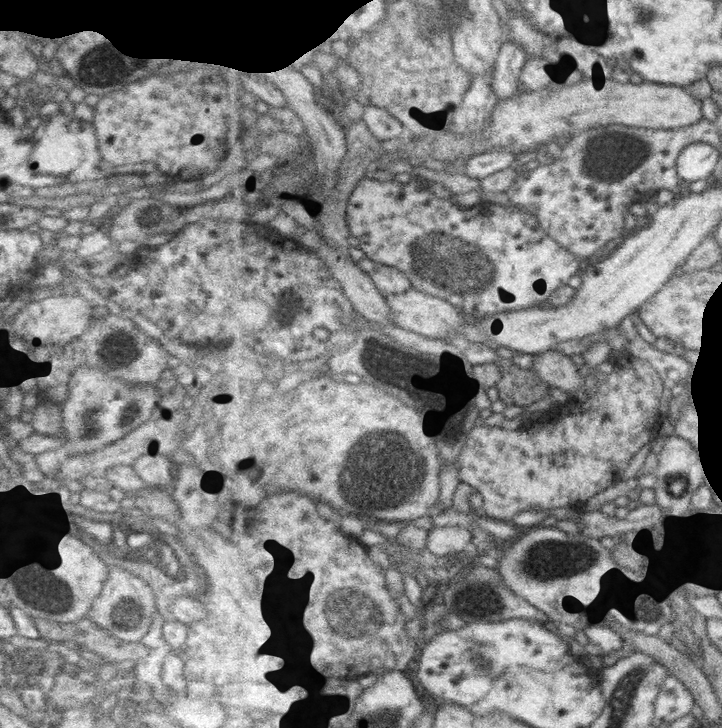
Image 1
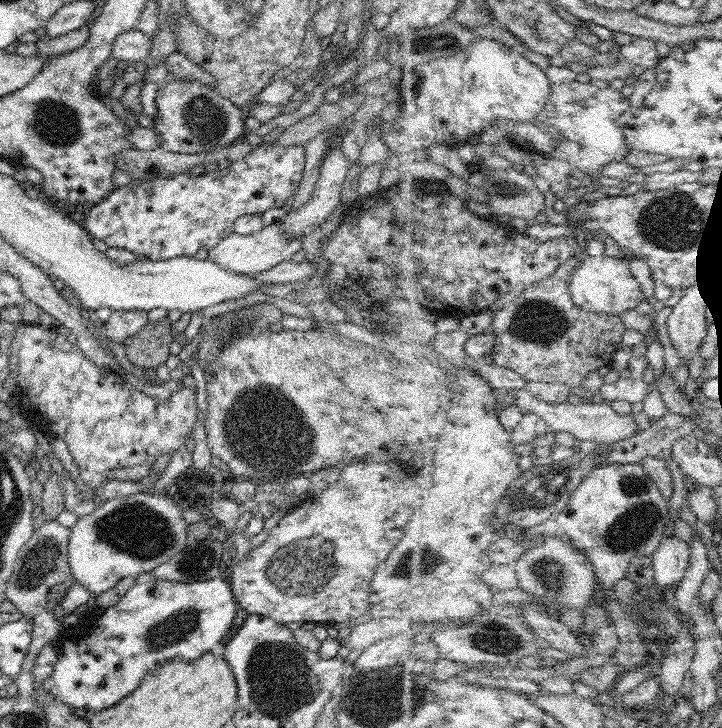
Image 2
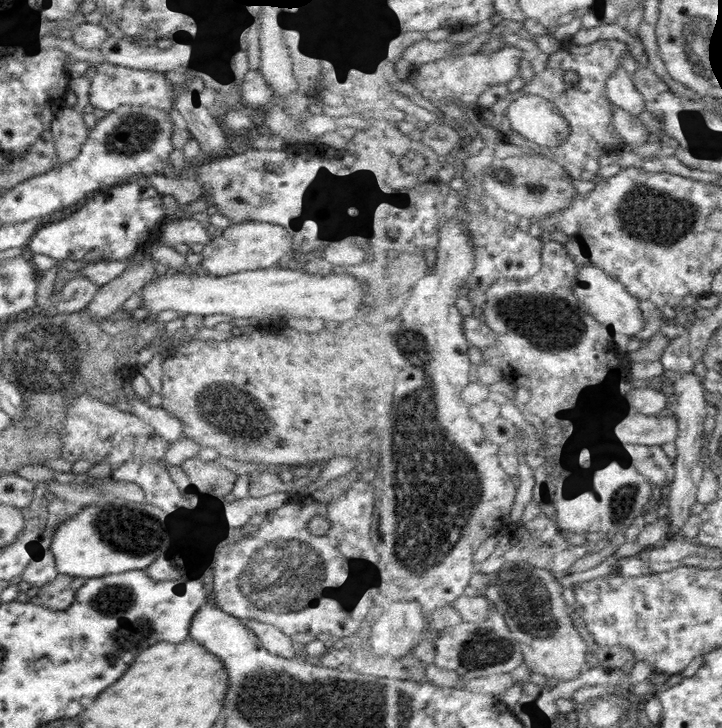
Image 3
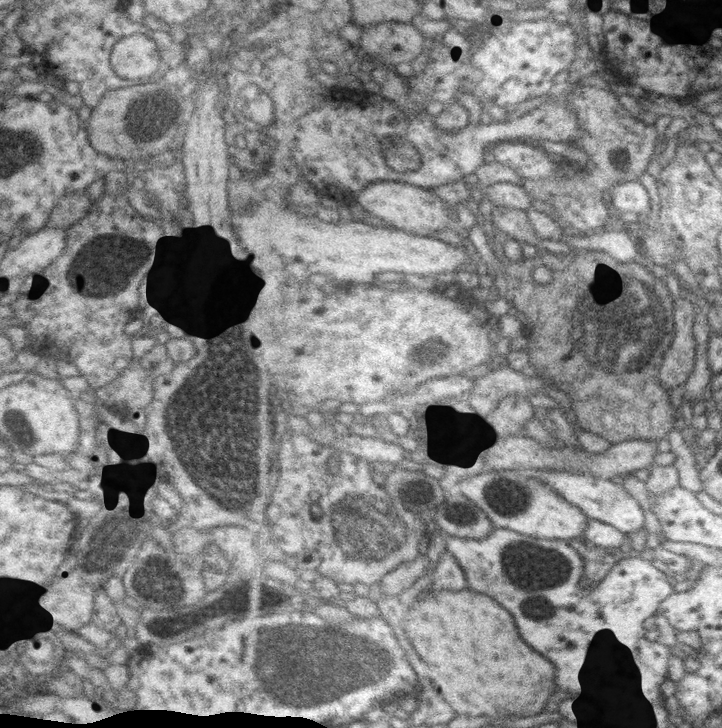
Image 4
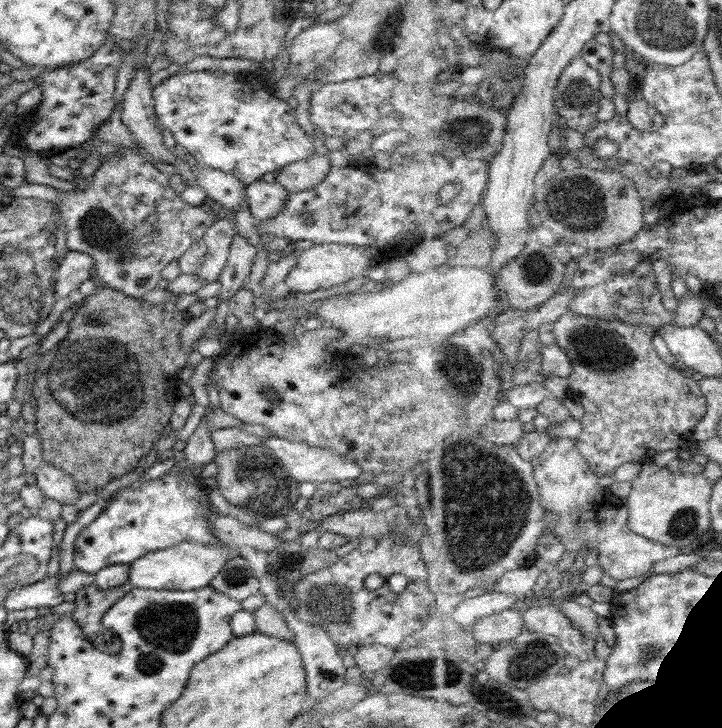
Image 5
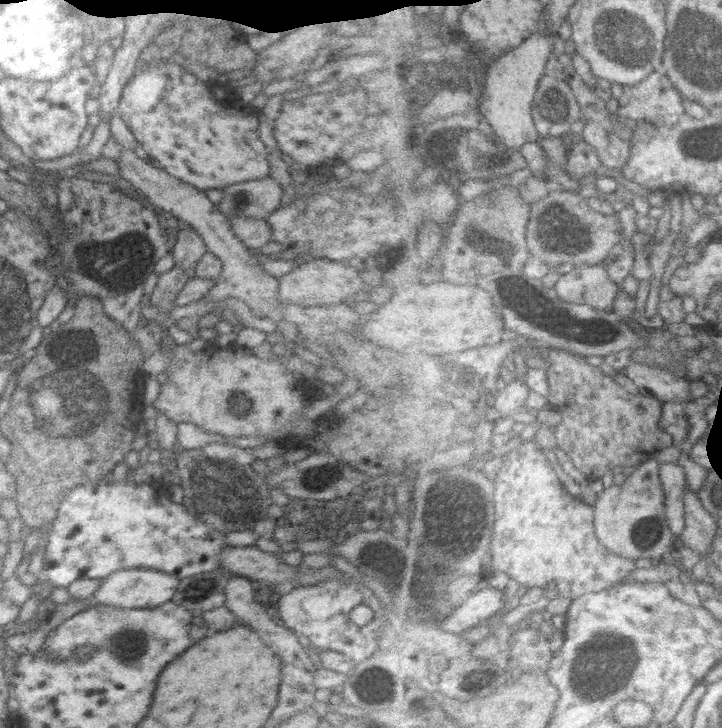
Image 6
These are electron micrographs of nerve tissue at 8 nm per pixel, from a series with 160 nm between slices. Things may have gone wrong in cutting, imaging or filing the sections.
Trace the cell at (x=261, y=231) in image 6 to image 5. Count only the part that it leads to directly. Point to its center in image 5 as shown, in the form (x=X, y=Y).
(x=265, y=199)

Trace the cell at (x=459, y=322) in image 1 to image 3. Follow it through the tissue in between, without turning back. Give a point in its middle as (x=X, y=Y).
(x=244, y=246)

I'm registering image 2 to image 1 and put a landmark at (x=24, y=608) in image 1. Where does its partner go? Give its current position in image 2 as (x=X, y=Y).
(x=646, y=554)

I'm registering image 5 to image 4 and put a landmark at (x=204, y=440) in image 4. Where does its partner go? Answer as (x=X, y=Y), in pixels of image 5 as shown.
(x=495, y=522)

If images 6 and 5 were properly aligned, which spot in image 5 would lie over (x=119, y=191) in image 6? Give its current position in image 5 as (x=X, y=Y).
(x=146, y=175)

